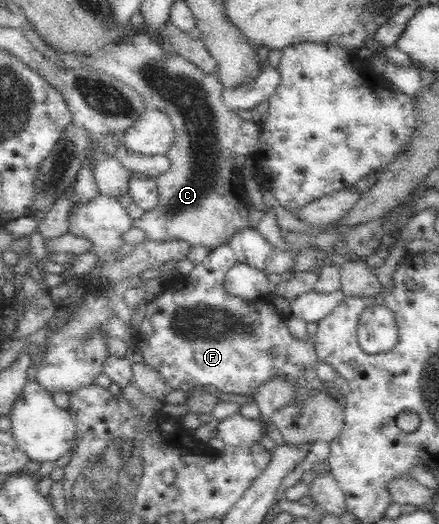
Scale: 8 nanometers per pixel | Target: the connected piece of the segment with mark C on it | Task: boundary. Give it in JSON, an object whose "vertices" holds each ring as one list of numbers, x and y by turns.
{"vertices":[[135,33,122,38,116,45,99,50,95,56,60,56,66,68,99,70,124,82,143,97,147,109,164,112,173,123,176,137,172,148,166,154,169,170,154,177,157,185,157,204,151,210,144,208,144,212,132,222,132,226,144,230,148,238,154,241,175,239,189,243,191,248,201,246,211,251,227,245,237,231,250,226,249,214,252,208,241,181,241,168,244,167,246,155,252,156,257,152,261,132,259,124,241,119,224,103,224,88,215,74,205,72,175,52,167,51,159,37]]}

